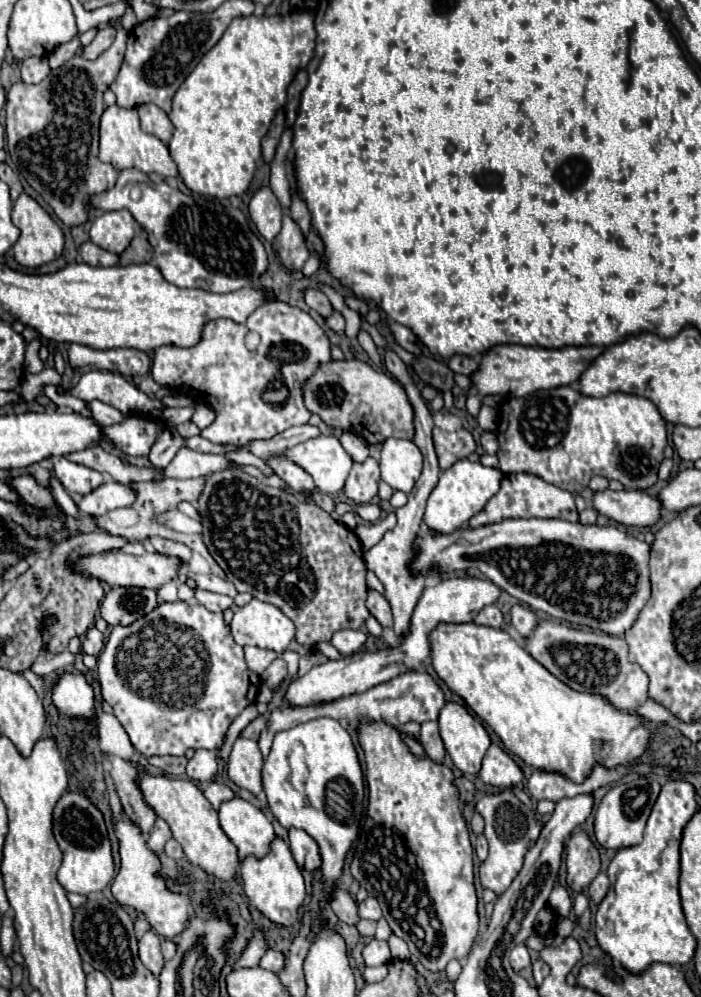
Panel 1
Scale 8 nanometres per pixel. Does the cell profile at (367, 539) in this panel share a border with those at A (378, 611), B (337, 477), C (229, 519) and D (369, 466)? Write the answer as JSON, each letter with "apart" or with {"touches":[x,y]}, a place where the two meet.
{"A":"apart","B":"apart","C":{"touches":[359,541]},"D":"apart"}

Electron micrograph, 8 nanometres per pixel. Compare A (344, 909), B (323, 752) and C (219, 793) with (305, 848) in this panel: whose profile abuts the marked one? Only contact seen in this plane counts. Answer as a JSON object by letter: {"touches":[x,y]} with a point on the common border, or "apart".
{"A":"apart","B":{"touches":[313,839]},"C":"apart"}

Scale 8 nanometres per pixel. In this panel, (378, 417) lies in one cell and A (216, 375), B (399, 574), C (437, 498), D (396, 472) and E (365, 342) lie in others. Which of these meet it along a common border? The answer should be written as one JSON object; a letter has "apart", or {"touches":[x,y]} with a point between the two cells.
{"A":{"touches":[315,374]},"B":{"touches":[407,397]},"C":"apart","D":{"touches":[398,438]},"E":{"touches":[375,367]}}

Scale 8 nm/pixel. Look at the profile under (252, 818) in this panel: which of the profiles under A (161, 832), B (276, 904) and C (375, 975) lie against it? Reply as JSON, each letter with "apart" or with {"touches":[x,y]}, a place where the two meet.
{"A":"apart","B":{"touches":[263,856]},"C":"apart"}

